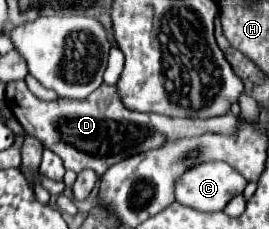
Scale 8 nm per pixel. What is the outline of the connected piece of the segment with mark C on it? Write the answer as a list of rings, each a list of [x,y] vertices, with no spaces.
[[[206,161],[206,163],[186,169],[176,179],[174,195],[176,195],[176,201],[186,207],[212,213],[212,211],[222,211],[224,205],[230,201],[230,197],[236,193],[242,193],[244,187],[246,187],[246,179],[234,167],[230,167],[228,163],[222,163],[222,161]]]

